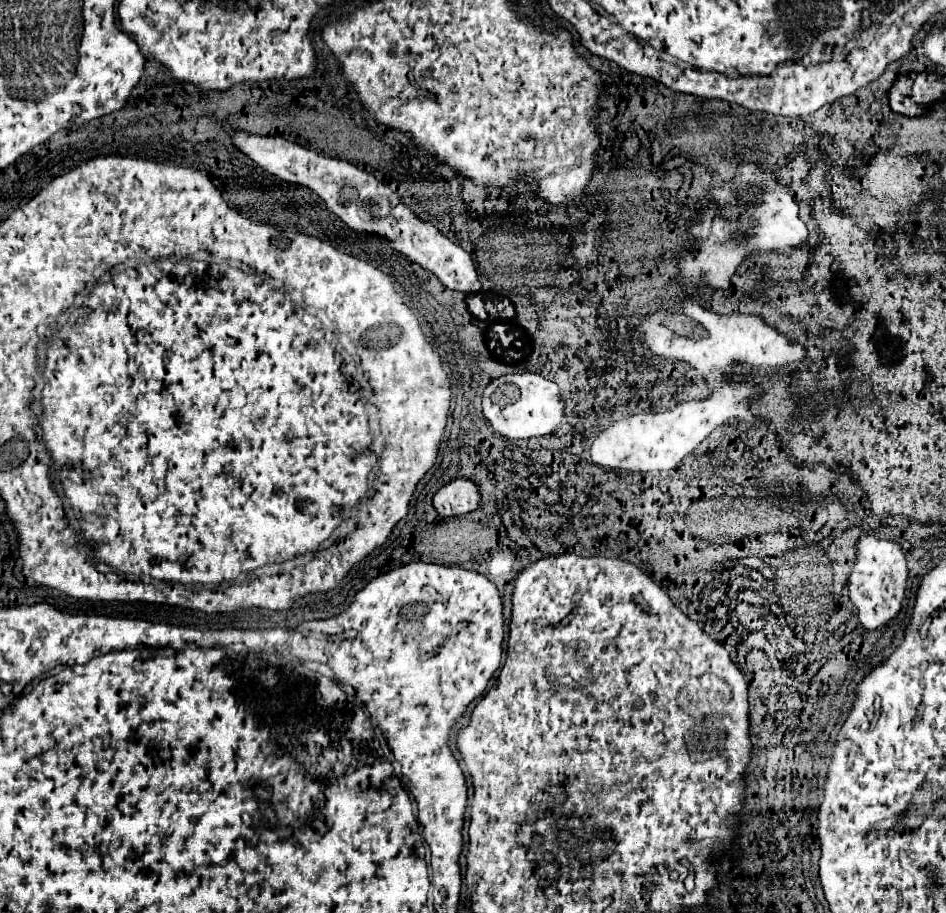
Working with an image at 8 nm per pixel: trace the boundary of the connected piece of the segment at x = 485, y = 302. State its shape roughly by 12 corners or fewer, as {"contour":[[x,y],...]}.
{"contour":[[467,295],[469,312],[480,320],[488,316],[490,301],[477,295]]}

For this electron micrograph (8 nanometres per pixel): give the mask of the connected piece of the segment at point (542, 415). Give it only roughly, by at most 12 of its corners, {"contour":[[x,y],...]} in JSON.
{"contour":[[505,374],[483,416],[505,438],[551,434],[565,404],[539,374]]}

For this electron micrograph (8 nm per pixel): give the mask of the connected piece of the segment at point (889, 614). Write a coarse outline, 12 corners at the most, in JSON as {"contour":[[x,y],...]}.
{"contour":[[875,536],[855,544],[849,598],[865,630],[901,610],[901,546]]}

